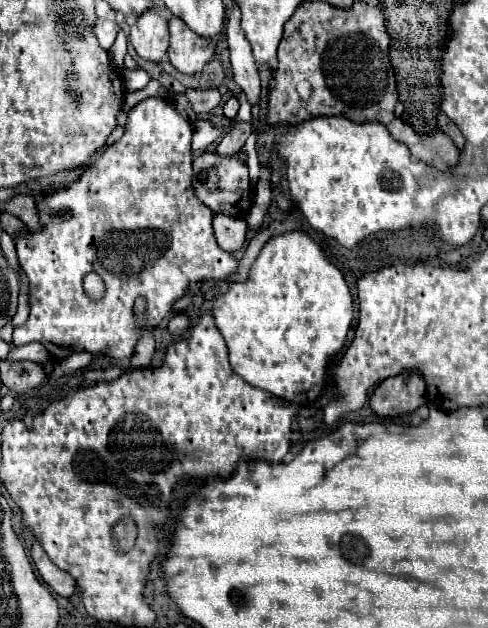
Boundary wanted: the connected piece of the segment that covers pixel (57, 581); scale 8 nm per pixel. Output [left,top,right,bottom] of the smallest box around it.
[31,541,77,597]

